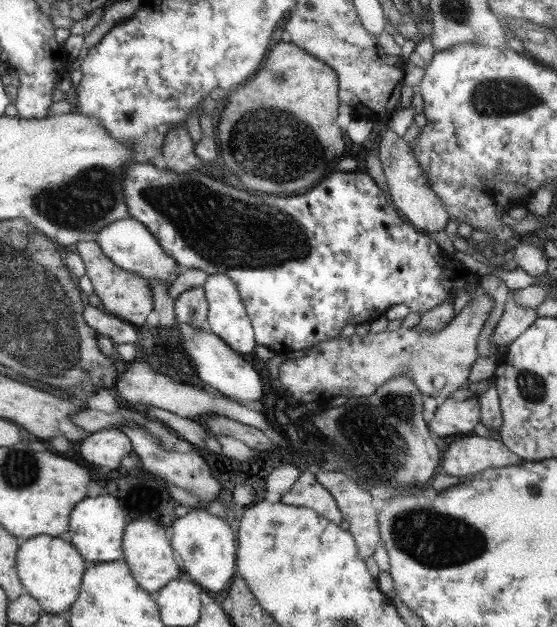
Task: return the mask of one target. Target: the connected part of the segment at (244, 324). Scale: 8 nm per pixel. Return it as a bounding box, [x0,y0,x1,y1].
[202,273,254,353]

